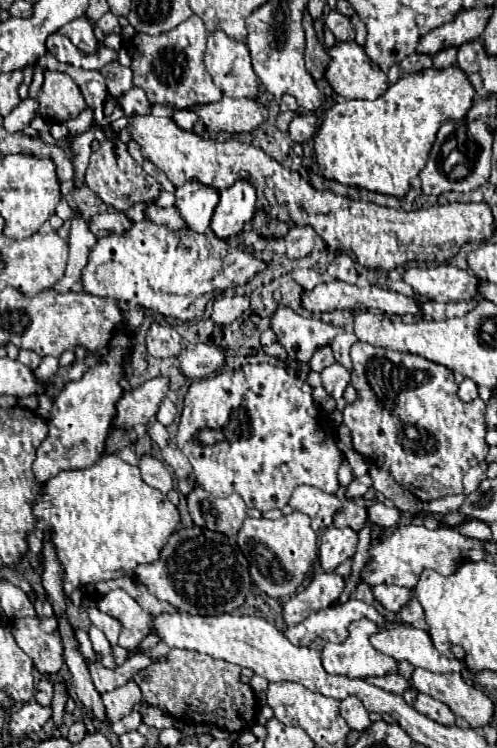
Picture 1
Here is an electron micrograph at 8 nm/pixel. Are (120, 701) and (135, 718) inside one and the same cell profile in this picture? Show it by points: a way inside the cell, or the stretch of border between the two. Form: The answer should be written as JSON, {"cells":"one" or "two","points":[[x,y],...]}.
{"cells":"two","points":[[110,724],[113,724],[114,722],[119,722],[120,720],[122,720],[122,718],[128,717],[136,708]]}

